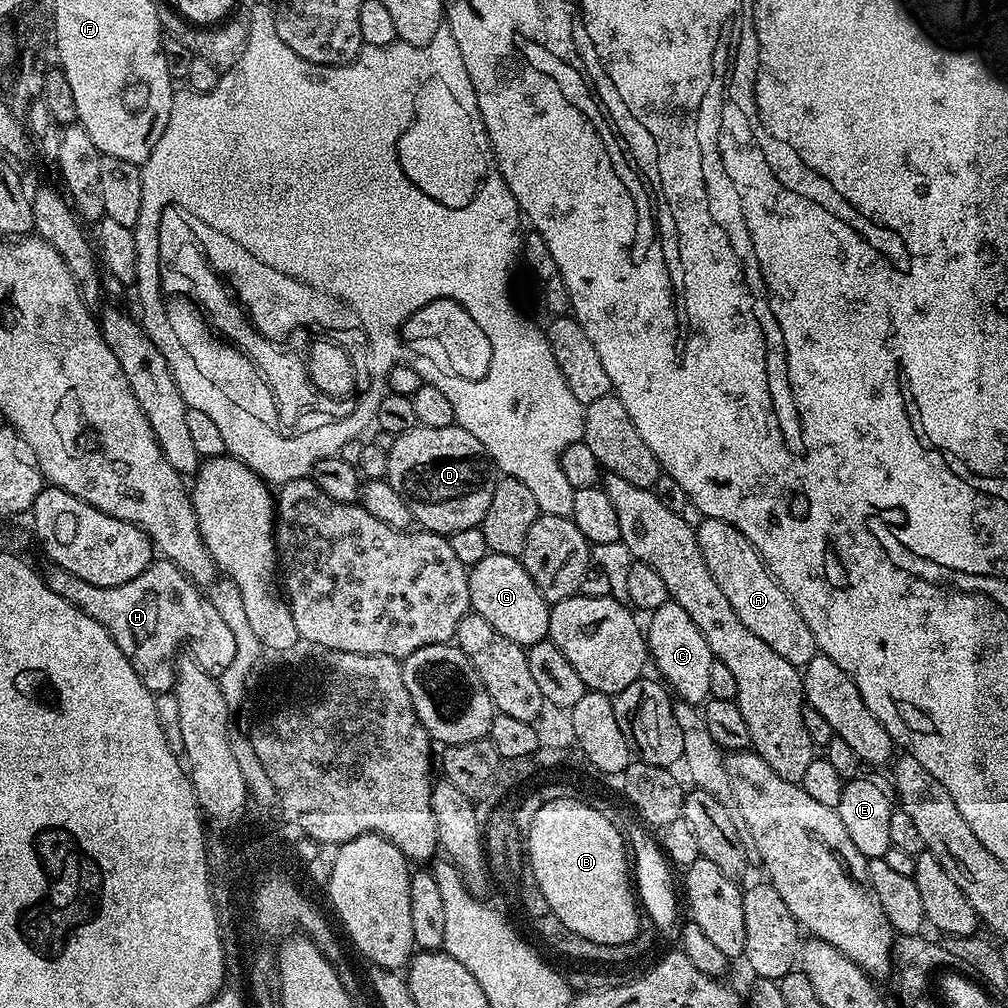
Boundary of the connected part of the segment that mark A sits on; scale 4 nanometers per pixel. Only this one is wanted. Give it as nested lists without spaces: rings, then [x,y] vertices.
[[[704,518],[695,525],[696,541],[702,550],[702,558],[706,562],[706,570],[714,574],[714,582],[722,589],[722,594],[734,606],[734,614],[742,618],[742,623],[774,654],[782,654],[786,662],[796,668],[803,669],[818,654],[814,634],[810,634],[810,626],[806,626],[806,618],[798,614],[794,602],[784,593],[784,587],[772,577],[764,565],[758,549],[749,542],[730,522],[722,522],[718,518]]]

